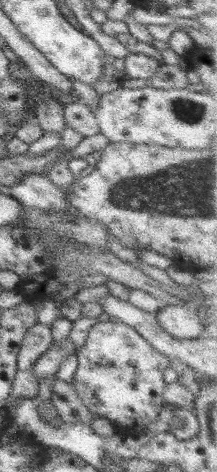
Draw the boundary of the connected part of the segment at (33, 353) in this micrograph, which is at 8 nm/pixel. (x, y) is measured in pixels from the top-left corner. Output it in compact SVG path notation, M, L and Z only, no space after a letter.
M36 321L32 327L28 328L22 339L17 355L17 370L33 370L33 365L38 361L38 358L52 346L52 340L52 330L48 325Z

